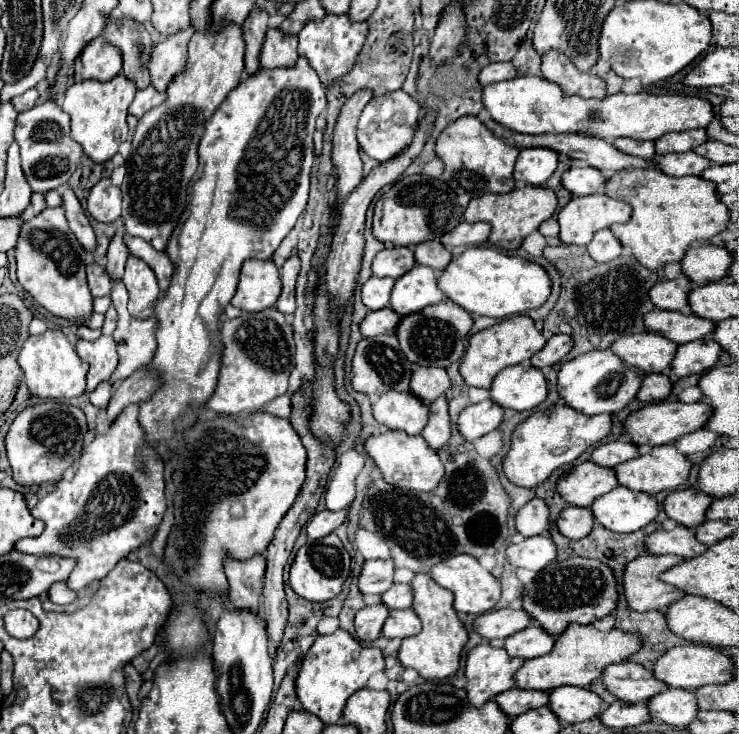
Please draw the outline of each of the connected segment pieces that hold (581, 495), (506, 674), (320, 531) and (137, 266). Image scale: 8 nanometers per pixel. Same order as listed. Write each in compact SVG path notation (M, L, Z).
M594 462L574 466L564 478L558 480L556 490L564 502L572 506L592 506L592 502L618 486L612 468L602 468Z
M478 644L466 654L466 694L472 706L482 706L484 702L492 700L496 694L510 690L514 686L514 674L524 664L522 658L512 658L504 648L494 648L490 644Z
M330 510L316 512L316 514L310 518L310 522L306 524L306 534L308 534L308 538L312 538L312 540L324 538L326 534L334 532L344 520L346 520L346 512L344 512L344 510L340 510L340 512L330 512Z
M130 256L126 260L126 274L124 286L128 290L128 312L134 318L150 318L152 316L152 302L160 296L158 282L154 272L144 264L140 258Z

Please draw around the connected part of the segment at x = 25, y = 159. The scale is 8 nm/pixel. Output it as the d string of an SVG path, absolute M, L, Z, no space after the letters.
M46 100L34 106L32 110L18 114L16 128L14 128L14 140L20 146L20 162L22 162L26 180L34 192L48 192L48 190L54 190L66 184L78 166L78 160L82 158L80 144L76 144L70 138L68 114L64 114L64 110L52 100Z

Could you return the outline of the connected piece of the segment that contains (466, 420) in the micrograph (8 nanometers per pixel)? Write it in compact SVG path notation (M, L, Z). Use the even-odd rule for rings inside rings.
M484 400L478 404L466 406L458 416L458 430L464 440L472 442L492 430L496 430L502 422L502 408L492 400Z

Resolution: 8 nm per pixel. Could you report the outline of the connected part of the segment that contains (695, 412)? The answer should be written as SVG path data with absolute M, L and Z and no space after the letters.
M662 400L654 404L646 404L640 410L632 412L624 420L624 432L636 444L638 448L644 446L660 446L660 444L670 444L676 438L690 434L698 428L702 428L708 422L708 416L712 414L712 408L706 402L694 402L694 404L684 404L684 402L672 402L672 400Z

